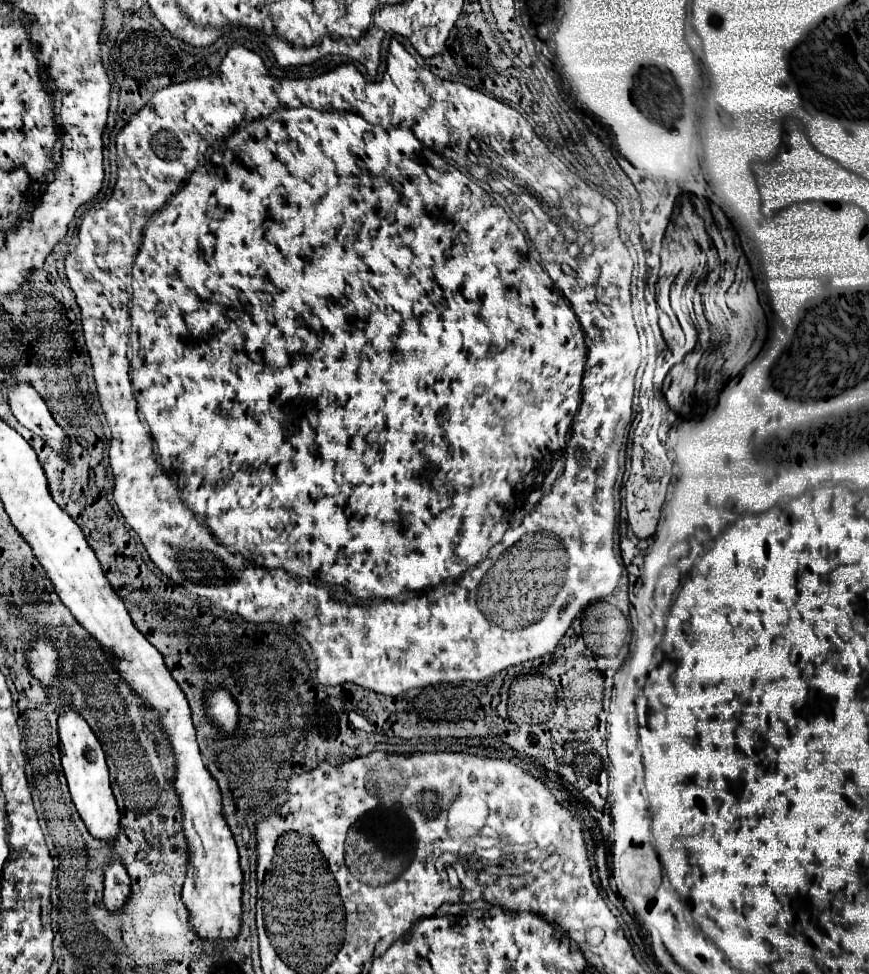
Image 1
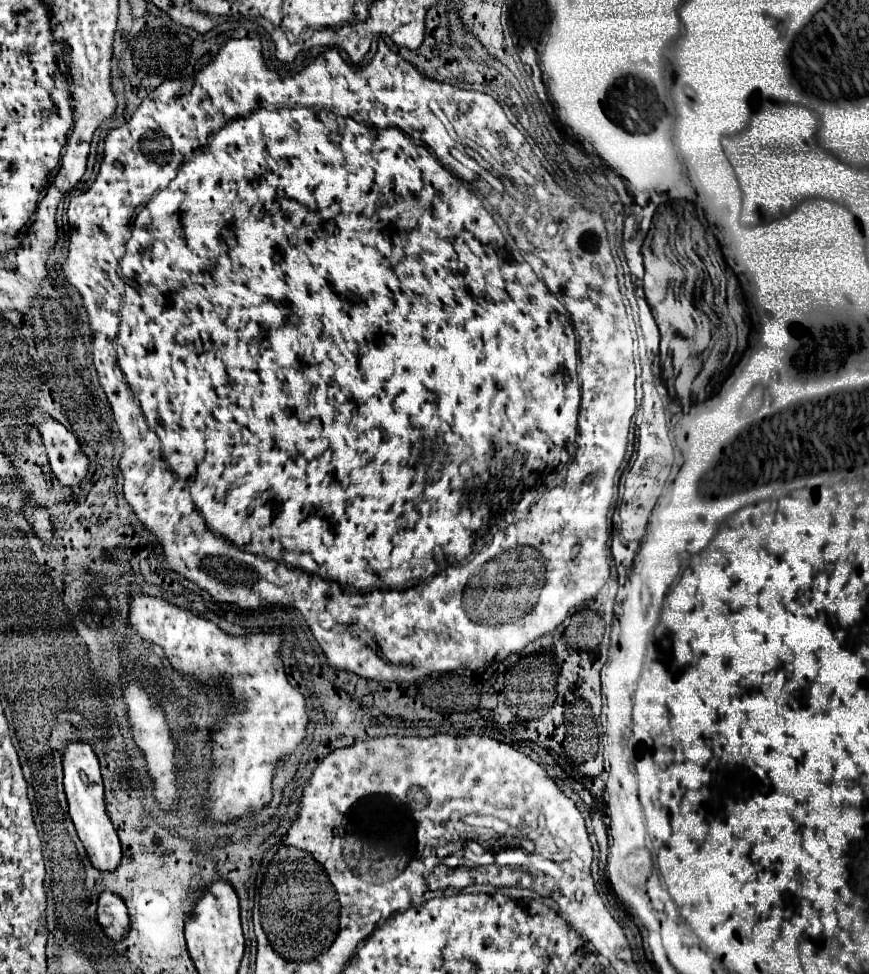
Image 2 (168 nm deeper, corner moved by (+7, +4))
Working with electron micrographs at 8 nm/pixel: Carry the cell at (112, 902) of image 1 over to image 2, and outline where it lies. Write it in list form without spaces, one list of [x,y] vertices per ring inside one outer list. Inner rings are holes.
[[[104,891],[98,899],[98,923],[112,939],[122,939],[128,931],[128,911],[124,899],[112,891]]]

